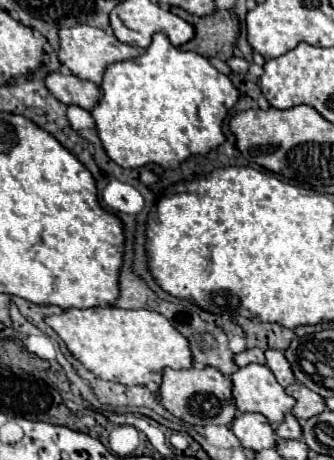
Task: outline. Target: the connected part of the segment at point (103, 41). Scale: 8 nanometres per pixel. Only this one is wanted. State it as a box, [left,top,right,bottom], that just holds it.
[60,25,140,83]

